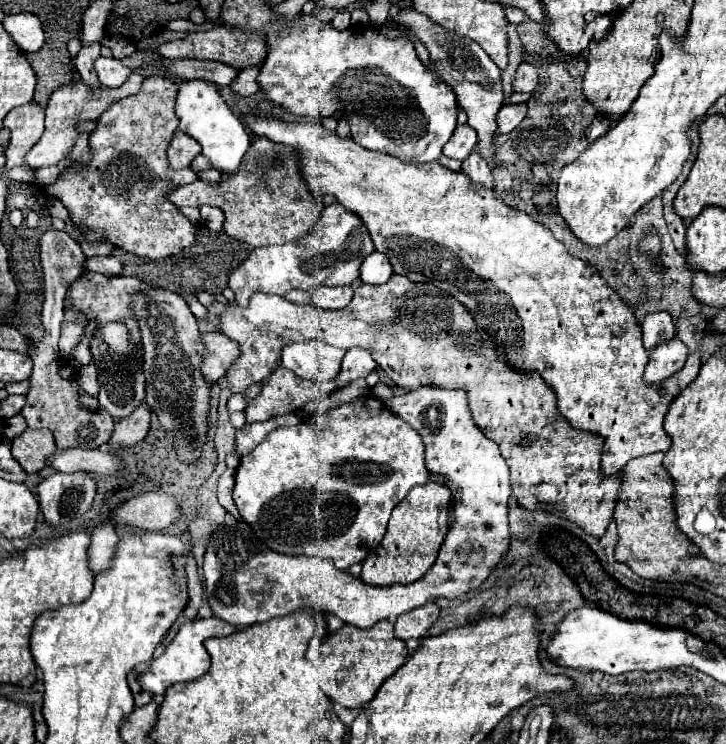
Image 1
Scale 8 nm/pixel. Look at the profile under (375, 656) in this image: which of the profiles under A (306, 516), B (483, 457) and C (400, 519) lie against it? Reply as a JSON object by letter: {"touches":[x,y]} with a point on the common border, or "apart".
{"A":"apart","B":{"touches":[364,628]},"C":"apart"}

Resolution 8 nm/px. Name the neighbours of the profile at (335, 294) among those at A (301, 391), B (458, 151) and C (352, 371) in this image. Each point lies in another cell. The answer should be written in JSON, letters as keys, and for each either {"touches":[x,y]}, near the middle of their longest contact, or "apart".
{"A":"apart","B":"apart","C":"apart"}

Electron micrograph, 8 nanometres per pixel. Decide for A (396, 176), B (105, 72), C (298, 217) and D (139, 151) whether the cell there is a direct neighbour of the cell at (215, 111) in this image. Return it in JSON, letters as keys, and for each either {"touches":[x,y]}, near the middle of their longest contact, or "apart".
{"A":{"touches":[248,130]},"B":"apart","C":{"touches":[241,160]},"D":{"touches":[174,107]}}

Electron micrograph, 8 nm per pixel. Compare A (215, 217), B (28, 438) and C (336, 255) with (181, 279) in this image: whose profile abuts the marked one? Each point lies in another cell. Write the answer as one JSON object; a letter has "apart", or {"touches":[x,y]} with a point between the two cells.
{"A":{"touches":[210,230]},"B":"apart","C":{"touches":[238,266]}}

